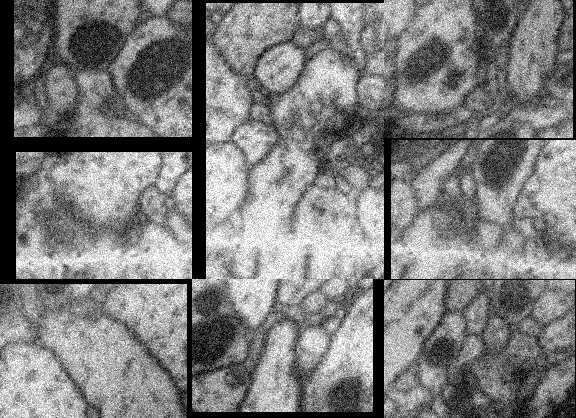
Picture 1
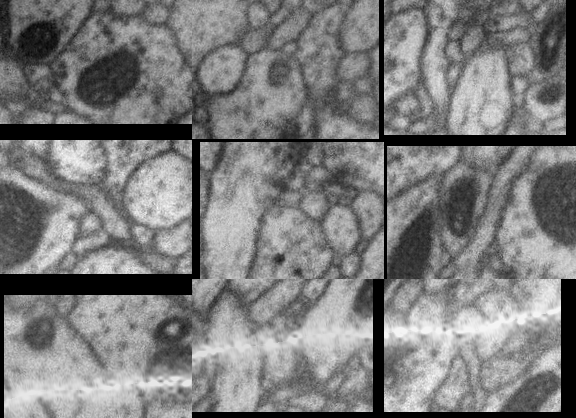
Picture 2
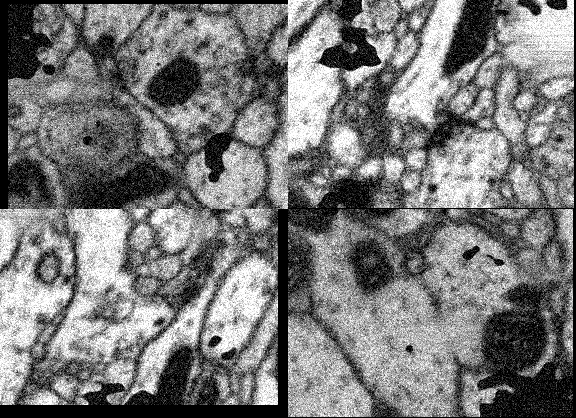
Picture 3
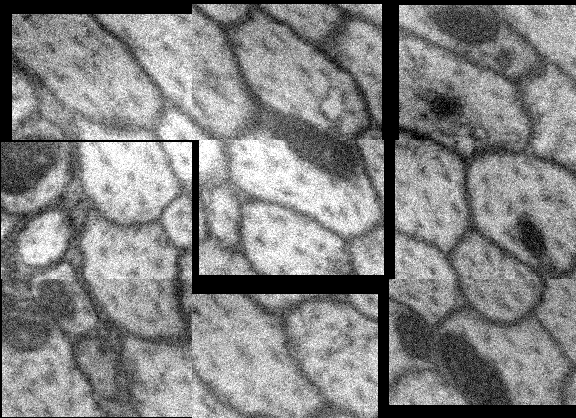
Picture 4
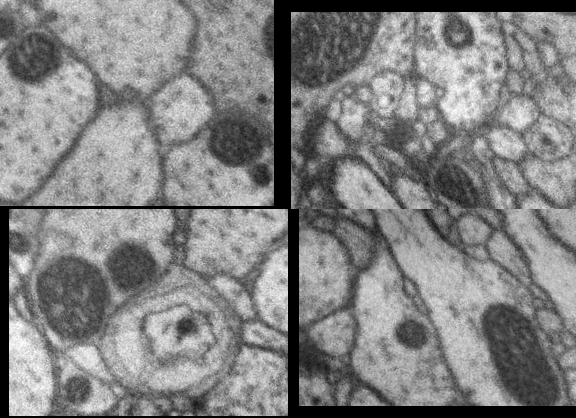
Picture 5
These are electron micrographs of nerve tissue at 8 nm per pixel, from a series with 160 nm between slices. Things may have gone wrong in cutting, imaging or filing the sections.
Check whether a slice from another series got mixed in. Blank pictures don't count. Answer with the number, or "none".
4

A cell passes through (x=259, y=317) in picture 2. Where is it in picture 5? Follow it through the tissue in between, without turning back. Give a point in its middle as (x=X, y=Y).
(x=414, y=198)

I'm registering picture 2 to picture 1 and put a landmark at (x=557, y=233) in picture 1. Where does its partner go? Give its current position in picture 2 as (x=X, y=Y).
(x=511, y=259)

